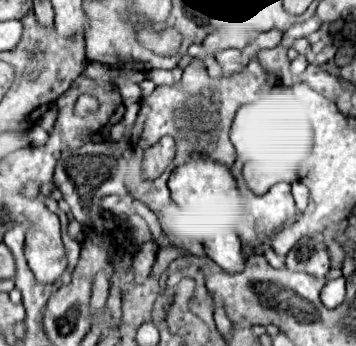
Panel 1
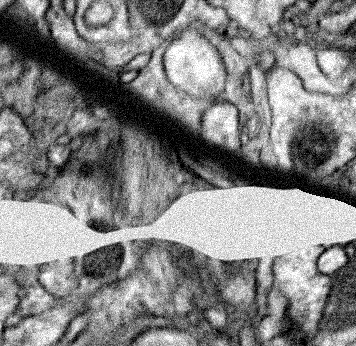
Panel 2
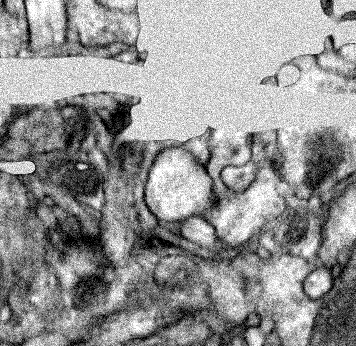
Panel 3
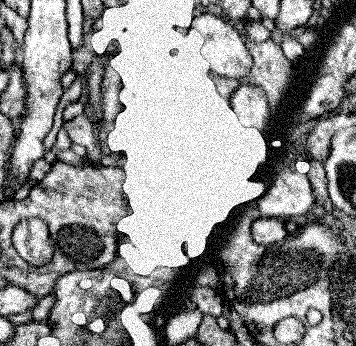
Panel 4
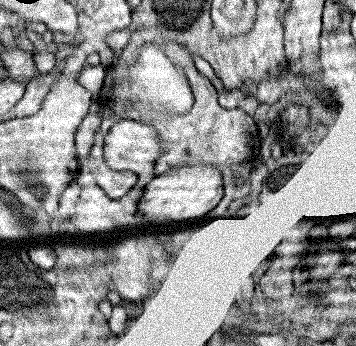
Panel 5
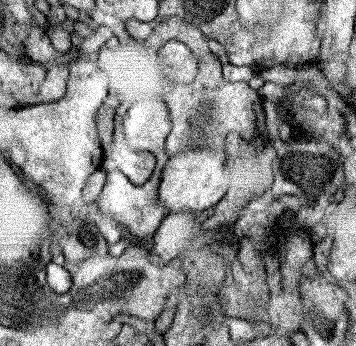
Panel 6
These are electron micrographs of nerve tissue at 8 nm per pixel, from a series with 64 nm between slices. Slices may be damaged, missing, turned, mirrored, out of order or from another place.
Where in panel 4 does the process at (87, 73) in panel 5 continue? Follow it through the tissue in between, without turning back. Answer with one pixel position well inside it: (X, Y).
(257, 32)

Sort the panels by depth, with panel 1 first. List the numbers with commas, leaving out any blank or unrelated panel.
1, 6, 5, 3, 2, 4

